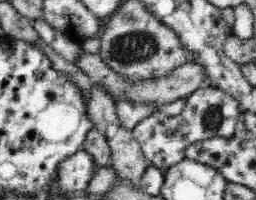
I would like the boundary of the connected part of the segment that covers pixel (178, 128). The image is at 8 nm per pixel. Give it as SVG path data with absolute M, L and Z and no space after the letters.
M206 84L184 98L180 114L173 117L162 112L151 114L142 119L132 131L150 164L166 172L171 166L185 159L185 150L193 142L214 137L226 139L234 134L240 112L236 98L221 88Z

